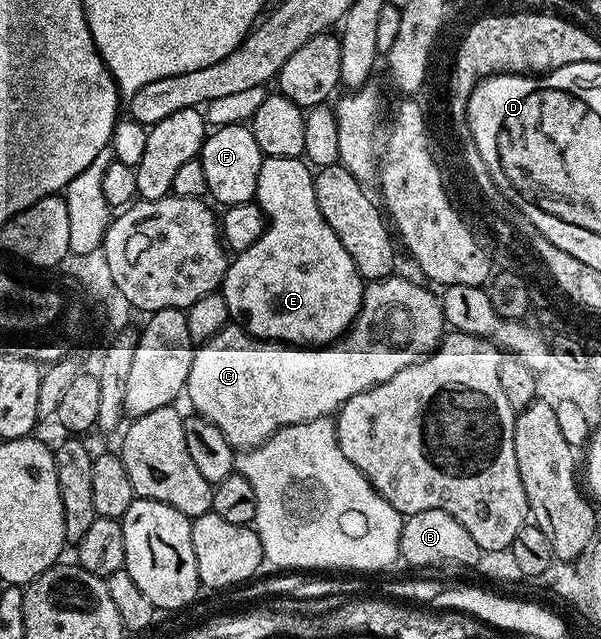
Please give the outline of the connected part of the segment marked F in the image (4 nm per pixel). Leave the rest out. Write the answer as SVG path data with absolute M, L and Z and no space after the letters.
M249 125L219 126L211 129L206 135L200 155L204 180L208 180L207 195L222 202L223 207L255 201L263 157L260 144L256 144L256 136L250 131Z

